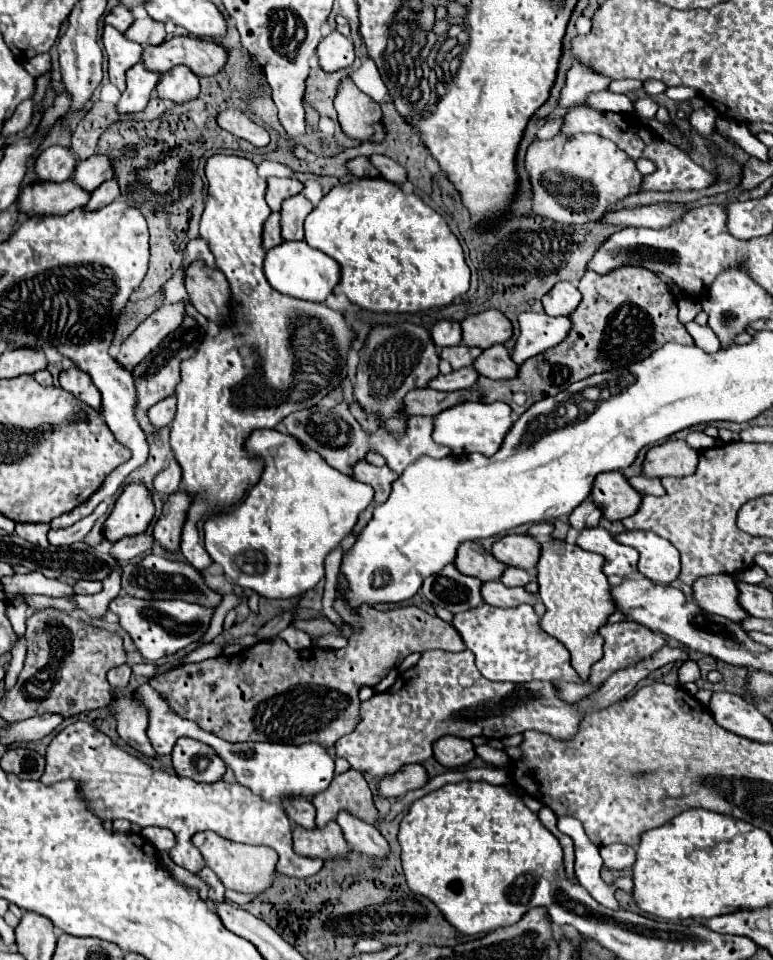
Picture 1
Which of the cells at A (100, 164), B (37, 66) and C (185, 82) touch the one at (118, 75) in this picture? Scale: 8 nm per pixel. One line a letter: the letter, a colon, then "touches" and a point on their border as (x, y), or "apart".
A: apart
B: apart
C: apart

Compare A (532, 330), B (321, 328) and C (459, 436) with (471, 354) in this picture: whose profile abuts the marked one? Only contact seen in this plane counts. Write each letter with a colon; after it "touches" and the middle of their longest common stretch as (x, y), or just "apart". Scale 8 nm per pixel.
A: apart
B: apart
C: apart

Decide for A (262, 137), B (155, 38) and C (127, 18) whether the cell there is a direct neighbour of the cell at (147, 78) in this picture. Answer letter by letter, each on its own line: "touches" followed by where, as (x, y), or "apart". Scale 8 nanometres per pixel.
A: apart
B: apart
C: apart

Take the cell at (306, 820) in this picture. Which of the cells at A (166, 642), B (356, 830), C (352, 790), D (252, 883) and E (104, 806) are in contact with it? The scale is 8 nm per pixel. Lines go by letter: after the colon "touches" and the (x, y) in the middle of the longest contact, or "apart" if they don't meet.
A: apart
B: apart
C: touches (315, 812)
D: apart
E: touches (286, 814)

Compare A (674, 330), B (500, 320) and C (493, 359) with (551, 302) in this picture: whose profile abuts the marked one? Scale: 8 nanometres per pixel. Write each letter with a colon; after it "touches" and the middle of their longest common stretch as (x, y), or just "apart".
A: touches (579, 302)
B: apart
C: apart

